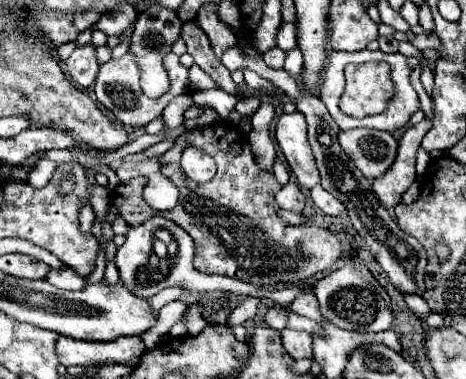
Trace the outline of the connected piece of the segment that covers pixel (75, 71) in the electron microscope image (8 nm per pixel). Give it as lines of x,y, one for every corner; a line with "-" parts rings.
87,44
81,48
75,48
73,54
67,58
67,68
73,76
73,80
83,86
89,88
91,84
95,84
95,76
99,72
99,62
95,56
95,46

